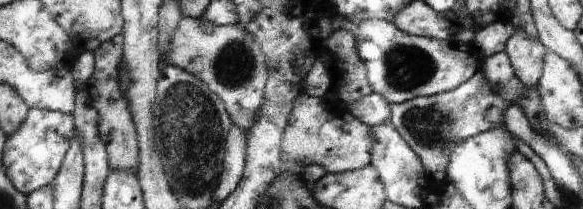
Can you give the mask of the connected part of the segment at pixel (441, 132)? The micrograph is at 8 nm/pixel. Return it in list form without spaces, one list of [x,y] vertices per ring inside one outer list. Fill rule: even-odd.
[[[481,61],[479,72],[465,84],[457,86],[455,90],[440,92],[433,96],[417,96],[405,102],[389,104],[391,116],[389,124],[401,135],[401,138],[419,156],[423,168],[433,182],[433,186],[440,188],[448,174],[453,146],[461,140],[467,140],[476,134],[497,130],[505,127],[505,110],[511,106],[505,98],[497,94],[497,90],[489,84],[484,70],[485,61]]]

